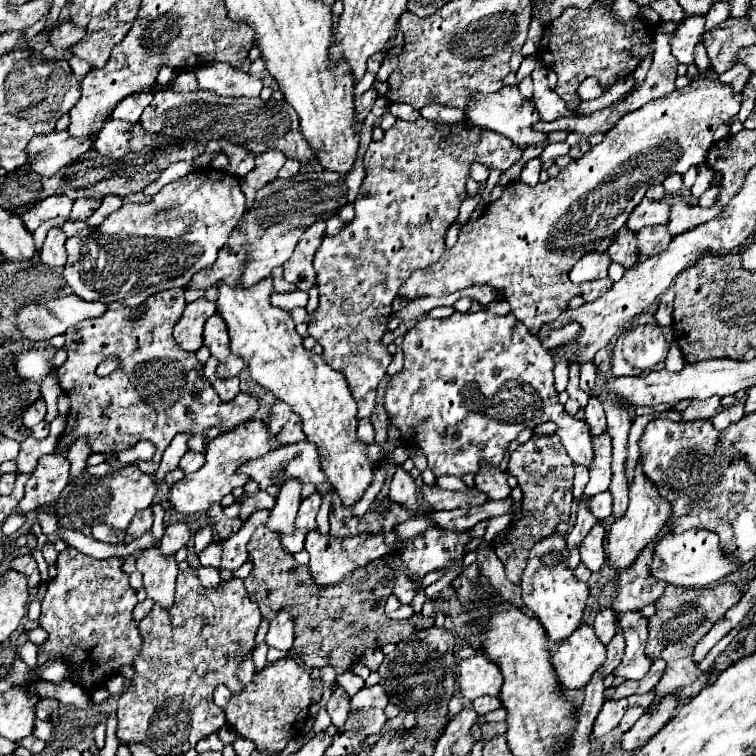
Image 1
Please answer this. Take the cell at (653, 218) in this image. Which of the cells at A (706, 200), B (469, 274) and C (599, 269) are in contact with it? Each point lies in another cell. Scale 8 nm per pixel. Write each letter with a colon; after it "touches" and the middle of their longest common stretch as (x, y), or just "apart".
A: apart
B: touches (633, 209)
C: apart

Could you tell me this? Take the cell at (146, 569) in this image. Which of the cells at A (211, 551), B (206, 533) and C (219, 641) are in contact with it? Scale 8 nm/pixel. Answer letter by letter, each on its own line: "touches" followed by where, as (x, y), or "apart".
A: apart
B: apart
C: touches (173, 597)

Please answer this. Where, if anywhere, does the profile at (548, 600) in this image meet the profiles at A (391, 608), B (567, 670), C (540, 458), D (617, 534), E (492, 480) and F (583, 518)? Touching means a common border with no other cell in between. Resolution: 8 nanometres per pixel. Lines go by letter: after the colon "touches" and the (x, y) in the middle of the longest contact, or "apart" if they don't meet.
A: apart
B: touches (568, 636)
C: touches (528, 552)
D: apart
E: apart
F: touches (566, 544)

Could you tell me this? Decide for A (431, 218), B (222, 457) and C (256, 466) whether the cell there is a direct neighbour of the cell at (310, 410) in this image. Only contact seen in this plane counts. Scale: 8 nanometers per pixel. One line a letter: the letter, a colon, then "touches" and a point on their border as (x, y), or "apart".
A: touches (346, 383)
B: apart
C: touches (317, 453)

